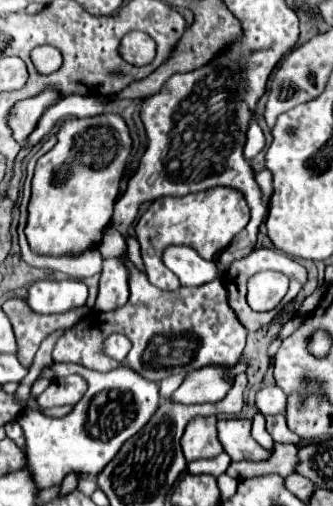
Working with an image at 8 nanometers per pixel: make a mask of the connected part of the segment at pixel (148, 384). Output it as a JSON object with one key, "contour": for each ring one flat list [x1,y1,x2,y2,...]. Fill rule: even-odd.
{"contour":[[54,363,52,367,56,375,82,375,88,383,88,391,74,405,72,413,62,419,46,417,30,407,26,407,18,417,26,437,28,467,38,483,38,489,60,485,68,473,78,473,80,477,98,475,106,463,114,459,120,447,150,421,160,399,158,385,128,367,120,367,110,373,90,371,72,363]]}

